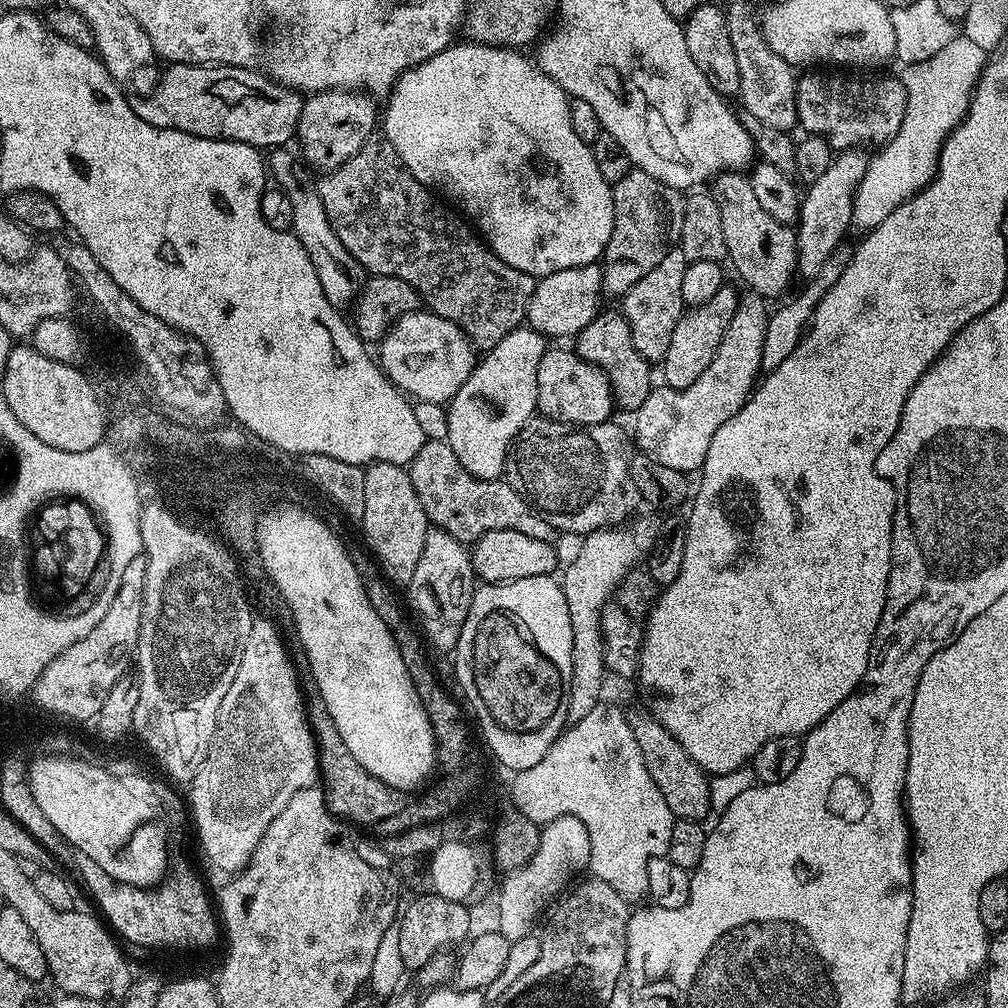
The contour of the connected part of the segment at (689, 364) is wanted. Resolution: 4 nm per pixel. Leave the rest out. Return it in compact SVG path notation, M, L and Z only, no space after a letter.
M725 286L706 302L697 308L688 308L680 317L678 326L674 326L674 335L670 337L670 350L666 350L662 367L664 367L663 383L670 388L685 388L693 382L698 382L698 374L710 366L714 354L724 337L726 326L730 326L730 318L738 303L737 289Z

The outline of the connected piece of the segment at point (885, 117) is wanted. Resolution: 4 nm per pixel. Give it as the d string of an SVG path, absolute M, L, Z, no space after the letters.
M876 74L873 80L851 80L851 75L803 76L796 82L796 119L805 133L820 136L834 150L860 150L871 140L887 142L898 134L906 114L903 79Z

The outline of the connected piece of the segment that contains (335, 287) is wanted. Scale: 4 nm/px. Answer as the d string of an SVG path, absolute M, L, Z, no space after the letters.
M284 146L271 149L266 168L271 179L272 176L276 179L273 180L275 187L280 188L282 194L286 194L286 198L290 198L290 206L294 213L290 231L298 238L298 242L302 242L306 254L310 254L310 262L314 262L314 270L318 270L318 282L322 282L322 290L328 301L337 306L351 305L364 287L364 267L348 253L342 242L338 242L338 236L330 226L330 218L326 218L326 210L322 206L319 194L316 193L311 176L313 173L301 163L295 151L292 153L287 152L288 150Z

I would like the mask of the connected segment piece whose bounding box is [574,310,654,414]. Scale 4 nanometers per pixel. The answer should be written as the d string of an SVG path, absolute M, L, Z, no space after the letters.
M623 311L597 312L594 319L574 337L574 344L576 344L574 345L576 355L581 356L588 364L598 366L608 375L615 407L619 411L621 408L628 414L635 414L642 406L642 402L646 402L646 398L652 393L653 365L646 358L642 358L642 354L634 346L634 338L630 334L630 326Z

